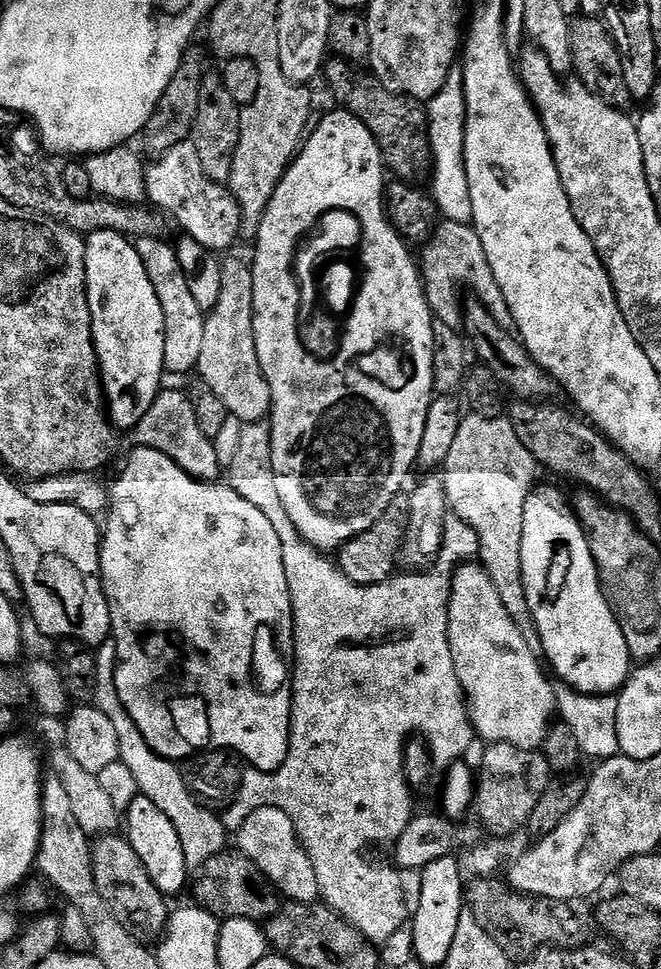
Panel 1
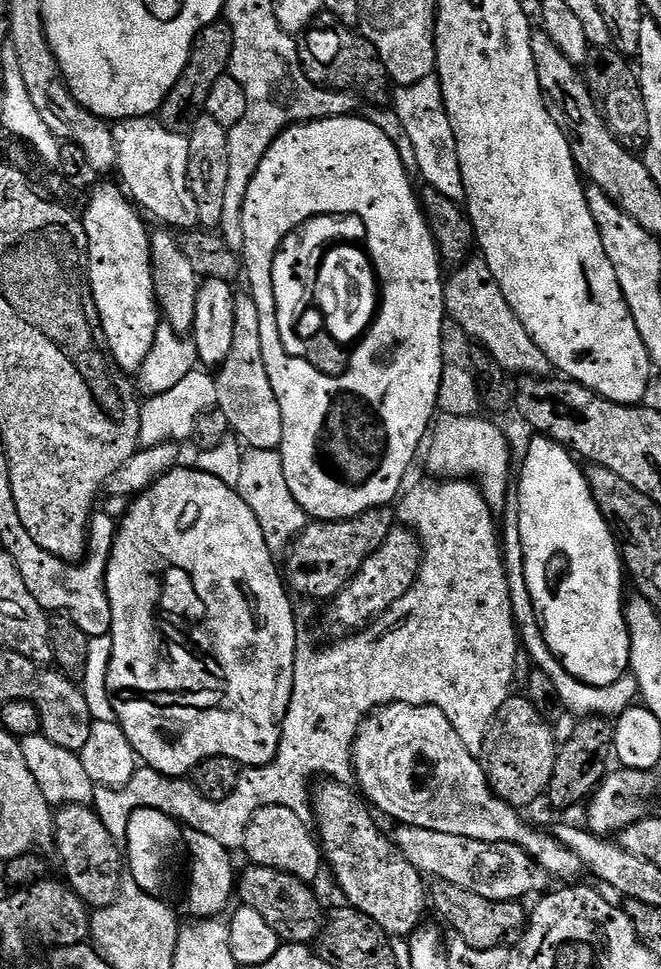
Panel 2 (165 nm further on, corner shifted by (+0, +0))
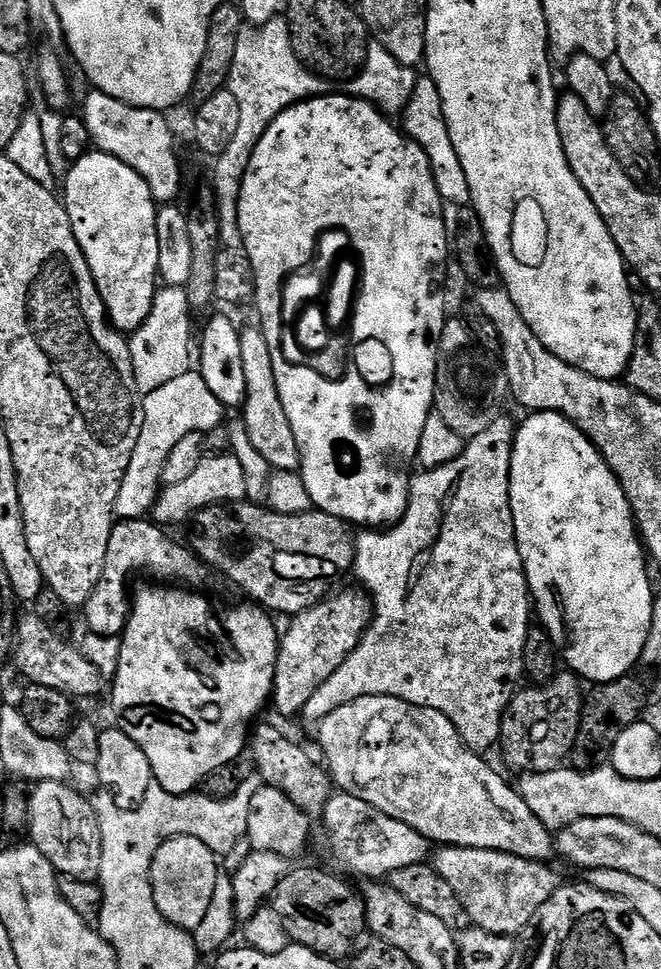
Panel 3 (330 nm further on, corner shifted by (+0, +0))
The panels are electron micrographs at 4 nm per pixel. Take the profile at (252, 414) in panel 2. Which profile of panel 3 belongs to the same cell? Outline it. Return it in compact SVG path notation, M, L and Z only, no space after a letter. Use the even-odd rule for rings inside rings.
M245 327L241 331L240 341L246 388L246 398L242 405L243 431L248 432L254 449L266 458L272 470L296 472L300 466L300 451L298 442L294 438L294 430L290 430L290 418L286 418L286 410L282 410L282 398L278 394L278 386L274 378L272 351L268 345L268 337L259 327L248 329Z

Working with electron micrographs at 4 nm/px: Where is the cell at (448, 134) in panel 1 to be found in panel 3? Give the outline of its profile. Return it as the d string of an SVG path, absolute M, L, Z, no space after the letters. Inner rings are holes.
M422 76L417 79L414 92L402 113L403 120L402 128L405 135L419 145L430 162L431 172L434 174L434 182L438 186L441 199L451 207L467 207L471 203L469 184L466 182L465 171L462 170L458 154L455 153L454 146L450 142L444 111L441 110L441 96L431 77Z

